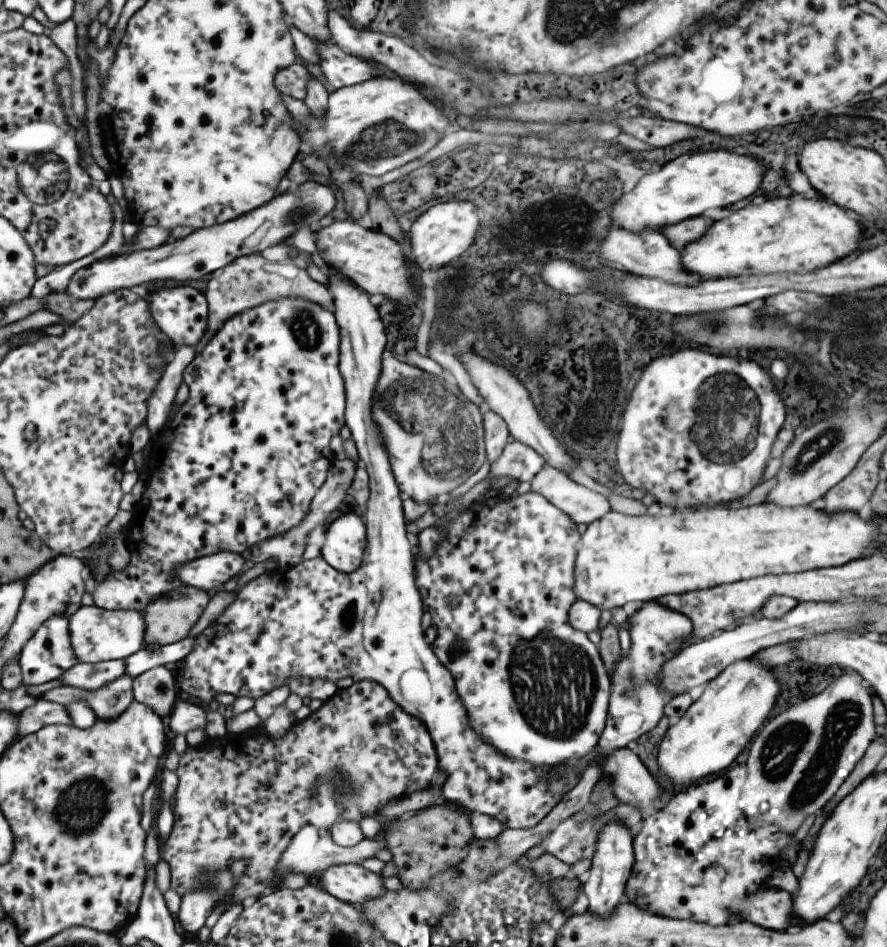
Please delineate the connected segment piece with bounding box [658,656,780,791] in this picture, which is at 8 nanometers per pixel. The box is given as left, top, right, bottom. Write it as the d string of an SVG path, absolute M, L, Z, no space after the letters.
M754 656L732 662L708 682L702 695L678 723L670 725L660 744L658 764L664 778L673 782L676 791L717 777L730 769L736 758L746 750L763 727L780 692L780 680L774 670L780 670L780 665L764 666L754 660Z

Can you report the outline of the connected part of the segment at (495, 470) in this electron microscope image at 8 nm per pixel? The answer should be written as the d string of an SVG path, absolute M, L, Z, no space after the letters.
M513 441L506 445L498 460L490 466L489 474L482 481L496 480L496 478L513 478L517 484L531 482L544 468L544 458L522 442Z

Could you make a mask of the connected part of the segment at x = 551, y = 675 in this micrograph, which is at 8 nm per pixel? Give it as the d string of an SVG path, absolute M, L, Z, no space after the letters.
M534 490L515 497L504 494L497 499L498 502L494 506L488 506L483 497L482 500L474 502L457 515L454 521L435 526L445 534L444 538L436 548L436 554L430 558L422 556L420 550L415 548L414 576L416 576L418 592L422 595L422 604L425 606L427 624L433 625L437 630L437 637L431 647L438 660L454 678L456 692L466 708L466 714L470 716L470 728L474 728L474 732L478 732L478 736L482 736L482 740L486 740L486 744L490 744L498 752L504 752L514 760L534 764L534 768L540 768L542 772L550 772L552 776L562 778L566 776L566 768L574 768L580 760L585 759L596 748L598 738L608 720L611 695L609 674L600 658L598 647L592 644L584 632L572 628L568 621L570 607L577 600L573 589L574 571L581 535L576 522L566 512L562 512L560 508Z

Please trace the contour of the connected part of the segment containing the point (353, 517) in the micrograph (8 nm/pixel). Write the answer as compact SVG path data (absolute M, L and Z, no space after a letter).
M356 512L344 513L325 532L321 555L332 568L350 574L360 568L367 546L366 525Z

